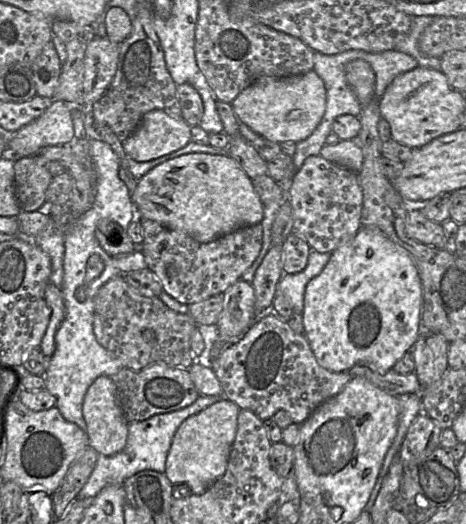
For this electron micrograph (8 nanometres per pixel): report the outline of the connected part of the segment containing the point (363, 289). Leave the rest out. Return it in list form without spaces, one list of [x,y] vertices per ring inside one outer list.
[[[361,227],[352,238],[331,253],[330,260],[322,272],[308,282],[305,289],[304,308],[302,312],[304,335],[308,340],[312,352],[319,365],[331,372],[338,373],[349,371],[358,362],[369,362],[374,364],[378,371],[389,371],[393,369],[396,362],[399,361],[404,354],[412,350],[419,337],[422,300],[422,283],[417,268],[408,255],[407,251],[390,240],[378,228]]]

